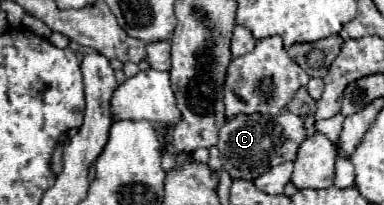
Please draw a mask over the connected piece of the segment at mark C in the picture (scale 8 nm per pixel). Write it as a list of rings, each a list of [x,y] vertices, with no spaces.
[[[282,112],[278,116],[270,114],[236,114],[228,118],[228,122],[220,128],[220,162],[222,168],[234,180],[256,180],[258,176],[266,174],[274,166],[294,160],[300,144],[306,140],[304,122],[300,116],[292,112]]]

